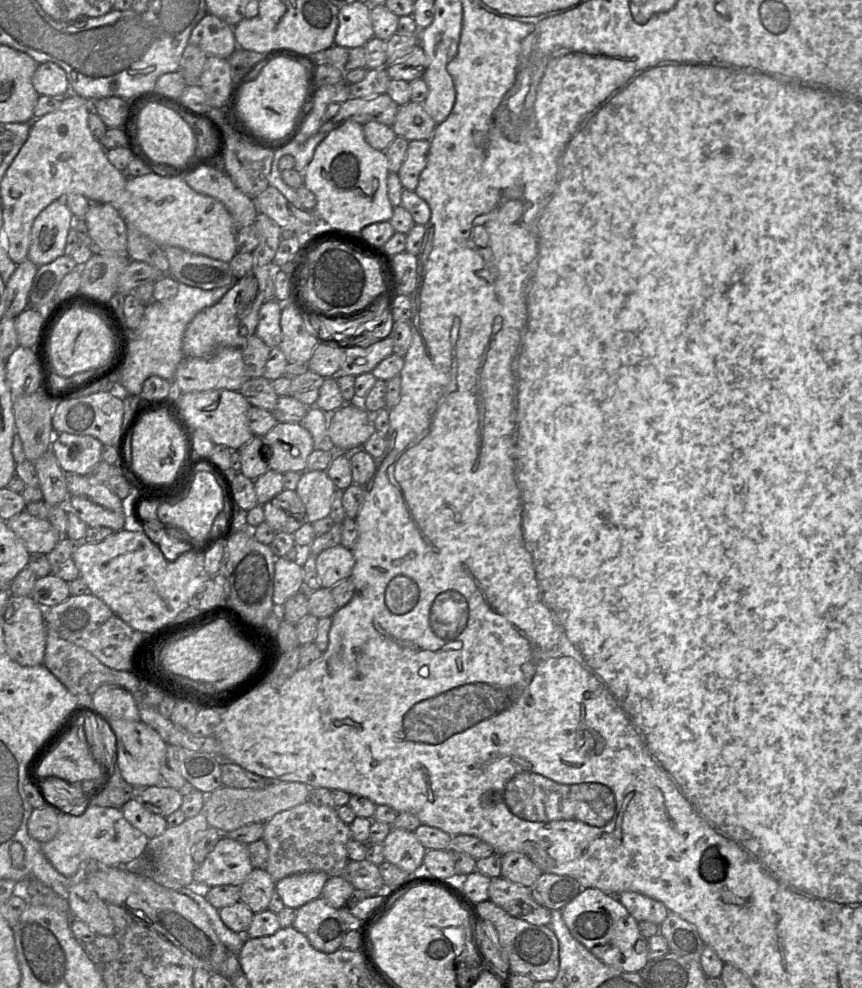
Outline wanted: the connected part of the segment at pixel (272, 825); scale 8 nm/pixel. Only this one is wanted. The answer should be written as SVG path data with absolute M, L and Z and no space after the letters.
M307 800L265 822L262 839L268 847L266 871L275 882L312 871L325 872L329 877L342 876L349 862L346 844L351 837L350 826L339 818L337 807L318 806Z

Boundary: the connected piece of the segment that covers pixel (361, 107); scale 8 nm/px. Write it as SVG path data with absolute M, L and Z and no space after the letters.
M386 93L365 98L348 98L341 104L337 114L325 122L318 132L330 133L346 121L355 121L363 125L369 121L376 121L392 126L399 107Z

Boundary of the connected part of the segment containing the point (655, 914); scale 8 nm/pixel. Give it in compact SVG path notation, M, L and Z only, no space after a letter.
M627 891L617 897L637 922L648 921L660 925L669 913L663 902L638 892Z

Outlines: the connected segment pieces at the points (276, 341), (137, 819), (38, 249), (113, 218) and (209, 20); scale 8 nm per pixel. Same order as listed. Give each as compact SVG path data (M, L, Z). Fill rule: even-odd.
M276 299L265 301L258 313L255 335L270 347L277 347L281 342L282 303Z
M136 798L130 799L128 802L126 802L123 807L122 807L122 813L125 817L125 819L136 829L144 833L149 839L157 837L161 835L167 828L167 821L166 818L163 817L162 815L159 814L154 814L151 812L148 808L146 808L146 805L152 805L152 804L147 804L146 802L141 802Z
M53 201L33 222L28 259L37 266L51 263L64 255L66 239L72 228L72 212L65 202Z
M90 202L84 221L95 251L126 255L127 224L115 205Z
M207 13L192 30L189 43L198 46L207 57L226 59L238 47L233 27L210 13Z

